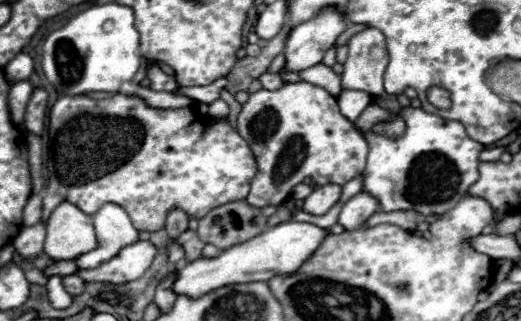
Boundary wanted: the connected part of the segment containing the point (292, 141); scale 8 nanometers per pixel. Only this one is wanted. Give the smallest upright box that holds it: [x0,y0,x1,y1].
[238,81,368,207]

